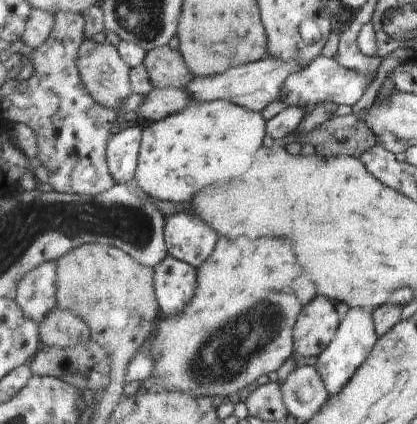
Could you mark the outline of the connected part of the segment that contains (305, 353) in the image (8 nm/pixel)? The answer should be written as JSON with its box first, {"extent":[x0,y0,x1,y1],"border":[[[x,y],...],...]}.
{"extent":[295,297,343,357],"border":[[[316,297],[304,309],[295,329],[296,354],[302,357],[320,357],[336,340],[343,324],[338,309],[330,298]]]}

